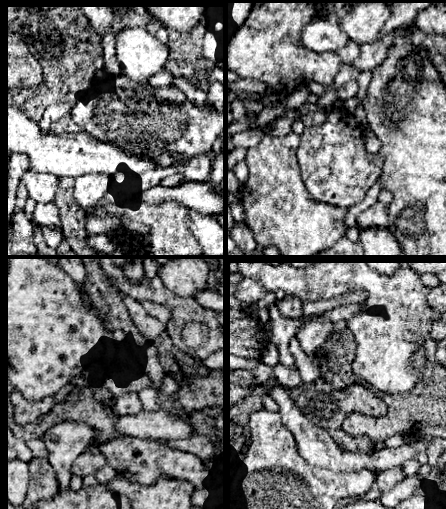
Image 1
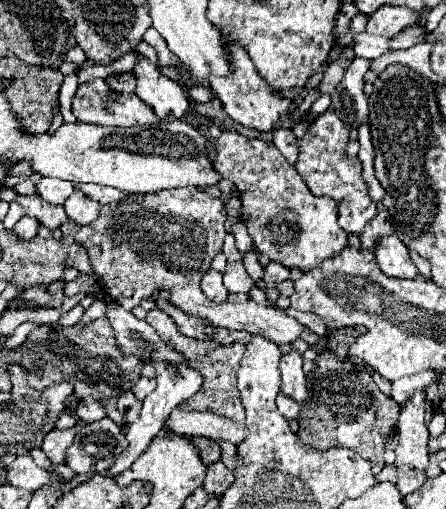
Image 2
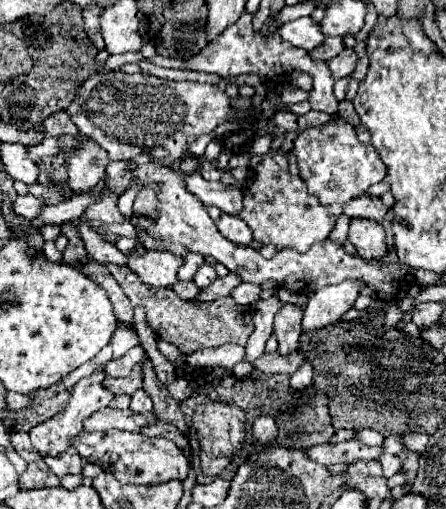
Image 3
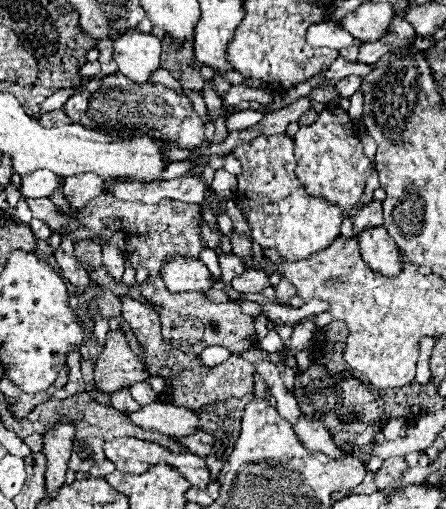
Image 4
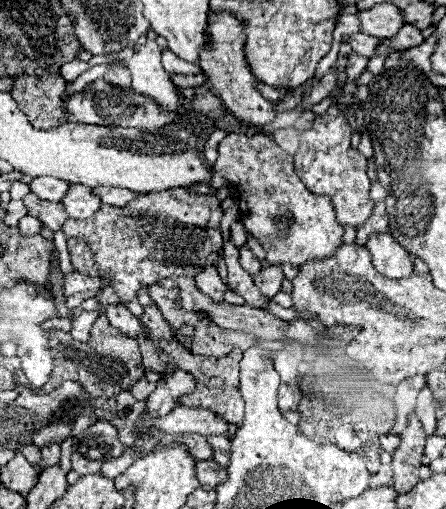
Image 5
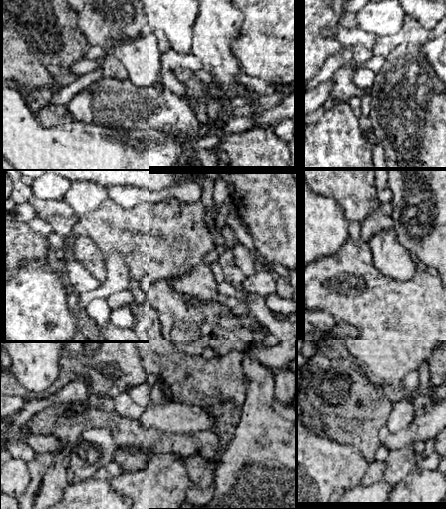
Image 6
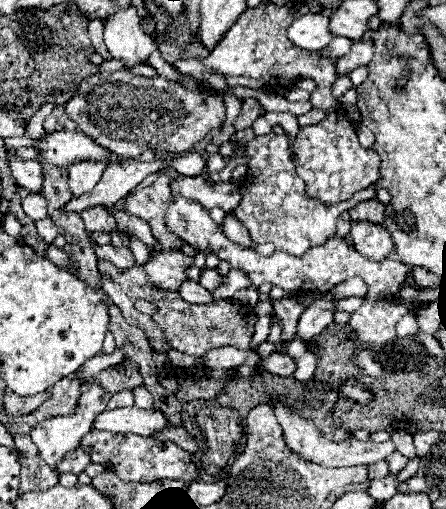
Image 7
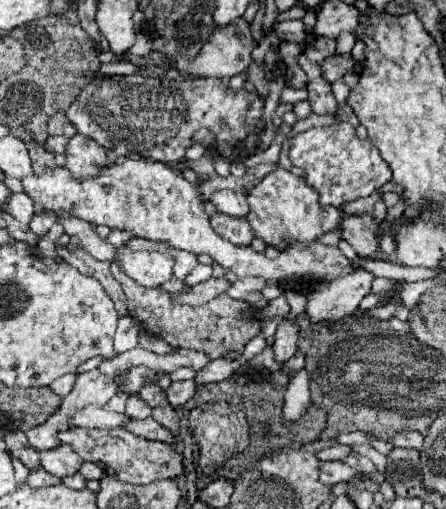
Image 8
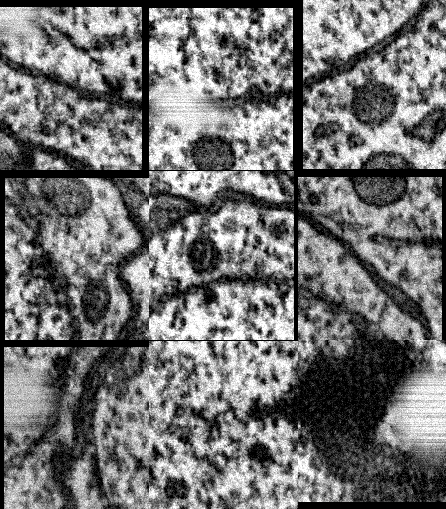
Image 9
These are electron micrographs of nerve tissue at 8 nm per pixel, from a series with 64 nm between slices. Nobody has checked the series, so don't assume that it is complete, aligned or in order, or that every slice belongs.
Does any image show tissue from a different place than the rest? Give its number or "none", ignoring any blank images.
9

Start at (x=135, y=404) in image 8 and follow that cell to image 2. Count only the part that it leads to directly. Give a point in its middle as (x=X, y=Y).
(x=144, y=387)

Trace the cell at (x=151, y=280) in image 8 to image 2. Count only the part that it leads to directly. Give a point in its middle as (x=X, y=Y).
(x=212, y=286)

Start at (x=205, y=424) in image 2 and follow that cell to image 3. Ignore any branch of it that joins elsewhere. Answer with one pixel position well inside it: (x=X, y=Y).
(x=103, y=420)

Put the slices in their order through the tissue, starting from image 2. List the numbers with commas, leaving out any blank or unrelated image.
2, 5, 6, 4, 1, 7, 3, 8

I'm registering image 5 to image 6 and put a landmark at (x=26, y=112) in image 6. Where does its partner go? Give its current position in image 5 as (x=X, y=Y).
(x=24, y=113)

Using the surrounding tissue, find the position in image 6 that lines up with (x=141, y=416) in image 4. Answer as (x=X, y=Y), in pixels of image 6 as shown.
(x=141, y=419)

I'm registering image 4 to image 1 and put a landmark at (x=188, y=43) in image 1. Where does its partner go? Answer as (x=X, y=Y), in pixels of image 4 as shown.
(x=181, y=37)

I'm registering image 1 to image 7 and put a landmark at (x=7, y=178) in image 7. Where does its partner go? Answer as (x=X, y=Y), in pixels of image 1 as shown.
(x=14, y=184)

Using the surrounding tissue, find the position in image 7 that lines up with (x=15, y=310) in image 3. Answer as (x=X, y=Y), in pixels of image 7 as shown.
(x=15, y=310)

